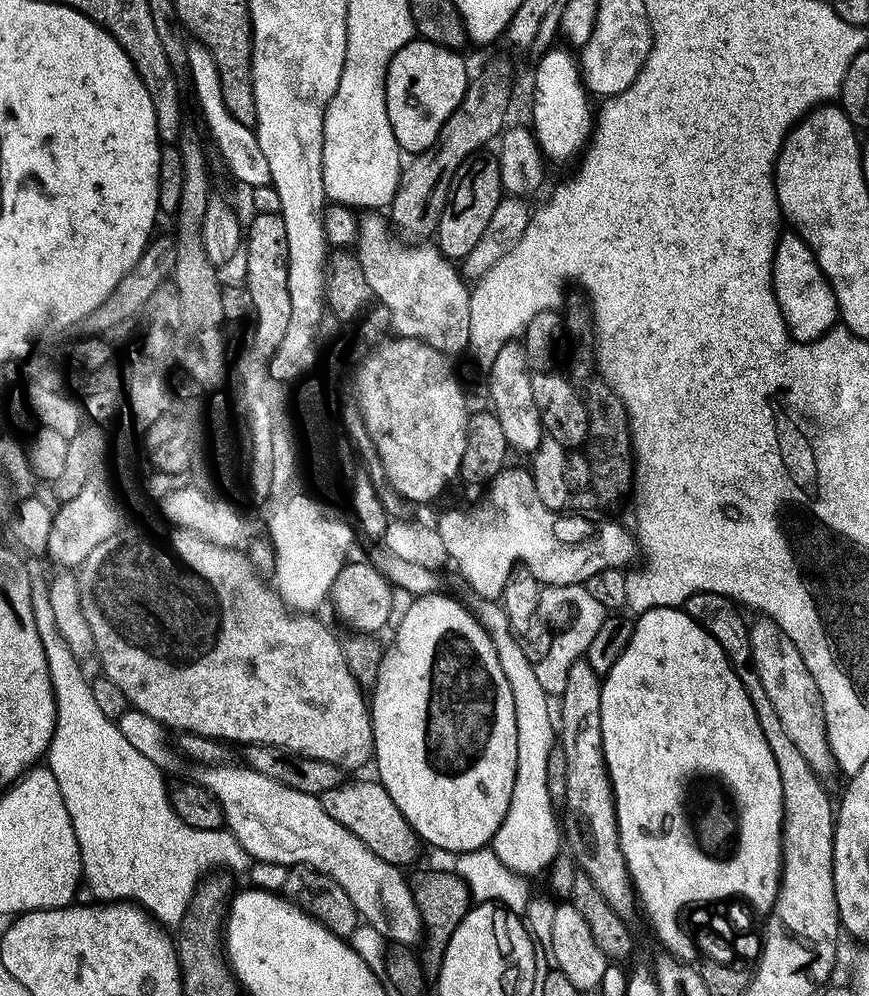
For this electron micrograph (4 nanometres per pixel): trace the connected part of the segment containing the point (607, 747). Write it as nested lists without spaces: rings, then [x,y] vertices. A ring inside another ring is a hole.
[[[683,607],[655,608],[649,612],[641,612],[635,617],[633,634],[625,652],[621,654],[600,685],[602,694],[602,742],[604,743],[604,761],[608,767],[608,781],[612,784],[612,801],[616,803],[616,821],[620,835],[620,849],[626,858],[628,873],[632,875],[632,887],[636,889],[642,912],[648,915],[650,923],[656,927],[660,940],[671,955],[680,958],[683,952],[693,951],[690,938],[681,930],[679,924],[680,908],[689,898],[720,896],[730,892],[747,893],[755,899],[761,913],[772,911],[772,903],[780,891],[780,835],[784,821],[784,803],[782,802],[782,778],[778,778],[778,762],[774,762],[774,754],[770,754],[770,746],[766,746],[766,734],[762,734],[762,726],[758,726],[758,714],[754,714],[754,706],[750,702],[750,694],[742,686],[738,674],[726,658],[722,646],[700,625],[695,618],[688,615]],[[688,692],[688,748],[680,748],[676,739],[680,732],[672,728],[672,700]]]

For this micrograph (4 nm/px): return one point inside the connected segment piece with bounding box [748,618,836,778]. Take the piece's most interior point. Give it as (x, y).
(793, 693)

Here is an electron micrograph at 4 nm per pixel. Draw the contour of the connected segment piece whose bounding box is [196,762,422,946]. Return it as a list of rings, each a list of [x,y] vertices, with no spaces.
[[[221,762],[205,765],[198,770],[200,772],[196,780],[220,803],[227,831],[251,854],[253,861],[303,866],[312,868],[315,872],[324,872],[334,878],[334,882],[338,882],[338,886],[342,886],[346,894],[350,894],[350,902],[354,902],[357,912],[386,941],[396,946],[412,946],[415,945],[415,940],[417,943],[421,939],[420,911],[412,897],[409,881],[406,876],[404,880],[400,873],[403,871],[397,865],[378,858],[378,854],[374,854],[374,850],[367,848],[357,836],[350,834],[350,830],[334,822],[334,818],[330,818],[326,810],[322,810],[316,796],[291,789],[274,778],[256,773],[254,769],[245,766],[234,768],[231,764]]]

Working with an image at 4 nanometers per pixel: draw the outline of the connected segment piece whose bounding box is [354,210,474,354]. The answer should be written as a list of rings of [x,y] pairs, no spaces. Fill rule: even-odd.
[[[368,210],[359,217],[354,255],[360,259],[366,282],[390,310],[393,329],[403,339],[421,340],[445,354],[467,353],[473,335],[474,296],[461,269],[431,243],[401,242],[380,215]]]

